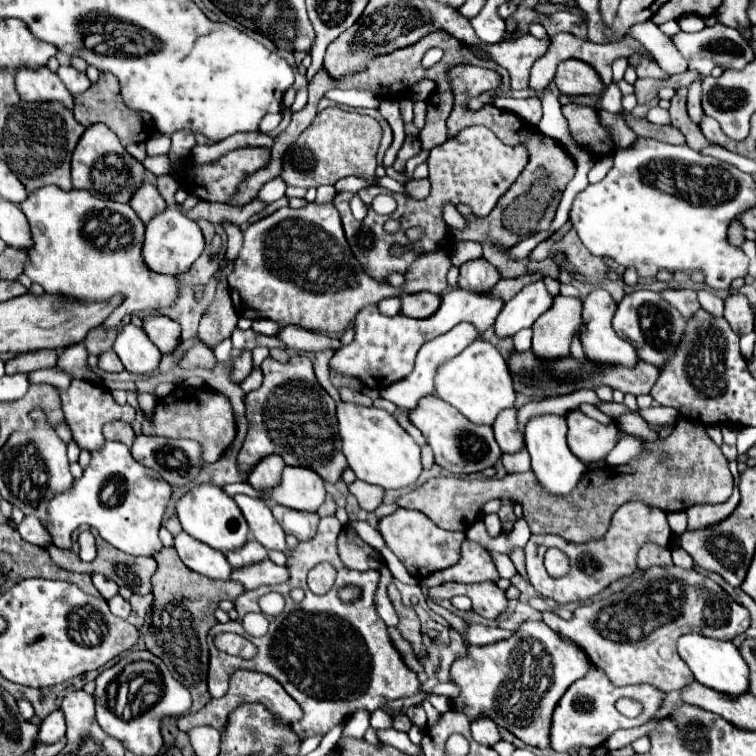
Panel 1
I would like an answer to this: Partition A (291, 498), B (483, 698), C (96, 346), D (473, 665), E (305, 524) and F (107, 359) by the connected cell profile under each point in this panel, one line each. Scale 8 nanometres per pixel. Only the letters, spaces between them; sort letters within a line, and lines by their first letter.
A
B D
C
E
F

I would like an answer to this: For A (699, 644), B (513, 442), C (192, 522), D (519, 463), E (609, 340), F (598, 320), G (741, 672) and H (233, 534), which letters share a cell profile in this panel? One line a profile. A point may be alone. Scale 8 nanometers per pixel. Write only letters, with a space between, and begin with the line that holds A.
A G
B
C H
D
E F

